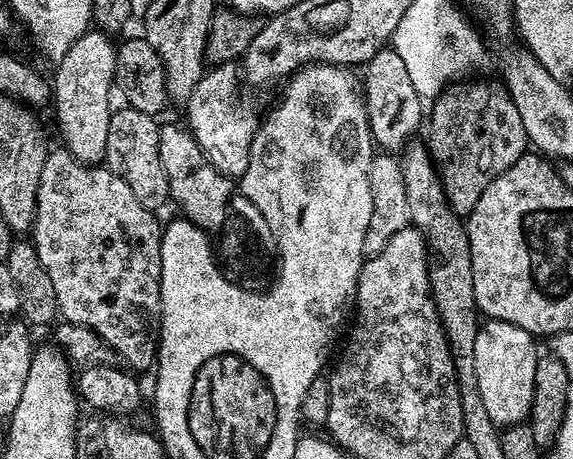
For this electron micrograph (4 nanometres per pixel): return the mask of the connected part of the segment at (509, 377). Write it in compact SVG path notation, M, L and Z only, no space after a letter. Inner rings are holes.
M486 320L475 335L475 379L479 379L479 395L487 406L487 415L498 427L520 425L531 411L531 395L535 383L535 367L539 350L534 334L515 327L515 323Z

